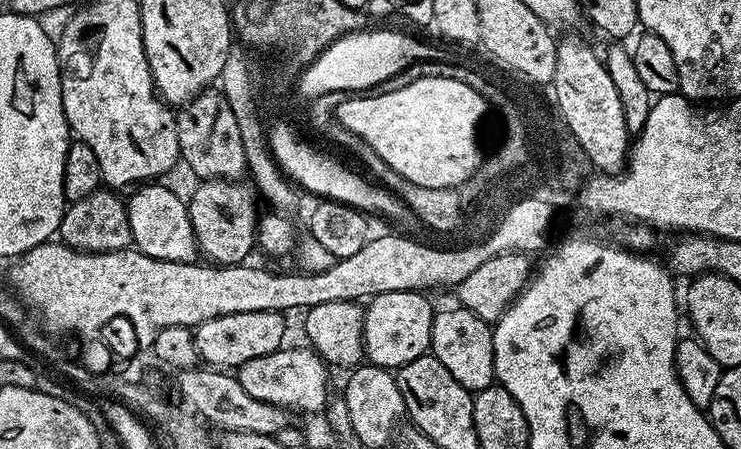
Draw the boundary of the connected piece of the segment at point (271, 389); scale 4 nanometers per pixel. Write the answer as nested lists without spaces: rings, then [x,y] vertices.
[[[281,347],[280,351],[272,352],[262,358],[254,358],[238,369],[238,379],[242,390],[250,394],[250,398],[258,398],[258,402],[270,402],[281,406],[297,404],[308,412],[323,413],[328,407],[329,365],[311,347],[288,348]]]

